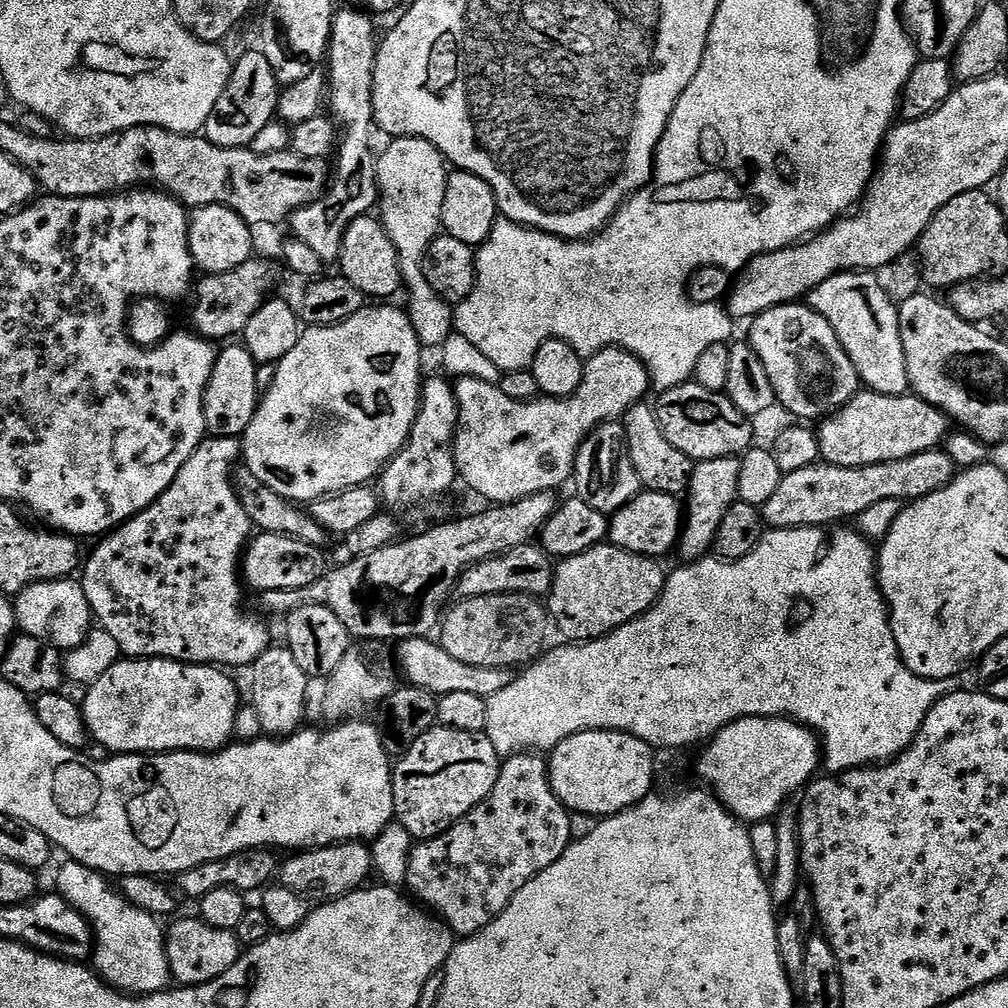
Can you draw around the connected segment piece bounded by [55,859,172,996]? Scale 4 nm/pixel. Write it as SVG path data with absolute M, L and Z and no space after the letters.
M65 859L63 863L64 865L56 872L55 891L88 921L94 941L90 964L96 975L108 987L125 994L149 996L152 992L165 991L172 980L172 971L168 965L168 951L164 945L166 932L163 927L160 929L161 921L146 914L146 910L138 910L138 906L130 903L119 887L103 872L95 872L93 868L82 866L77 860Z

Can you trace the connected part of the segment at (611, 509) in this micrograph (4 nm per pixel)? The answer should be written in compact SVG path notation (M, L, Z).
M623 423L599 424L582 442L576 455L574 484L580 487L579 499L590 502L594 510L605 514L617 512L642 491L638 474L632 465L628 439Z

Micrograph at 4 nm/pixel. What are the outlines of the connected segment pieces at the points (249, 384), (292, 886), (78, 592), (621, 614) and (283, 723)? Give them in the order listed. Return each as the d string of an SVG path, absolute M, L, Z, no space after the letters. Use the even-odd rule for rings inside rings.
M232 342L219 349L204 395L204 417L213 437L243 437L256 413L258 403L258 365L243 343Z
M346 840L342 844L331 844L325 848L309 848L297 851L278 868L278 880L283 887L297 892L312 902L337 900L365 887L364 879L373 875L372 849L367 843Z
M76 578L47 580L27 584L14 597L16 626L25 636L33 636L61 650L77 648L93 631L94 617L90 602L86 602L83 583Z
M610 542L595 544L582 554L565 556L555 565L552 574L552 589L546 597L546 611L551 623L568 636L569 641L583 642L608 636L615 628L638 618L650 610L663 592L666 577L665 570L660 569L661 561L651 556L639 556L621 548L615 548Z
M269 646L250 666L252 672L252 699L250 705L261 718L261 730L276 738L292 735L305 723L304 707L308 704L310 677L298 667L294 654L287 646Z

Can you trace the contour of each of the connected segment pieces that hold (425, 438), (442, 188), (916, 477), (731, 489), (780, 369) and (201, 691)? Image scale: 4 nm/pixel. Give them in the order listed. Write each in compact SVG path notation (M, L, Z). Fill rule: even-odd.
M443 375L432 376L423 381L420 394L420 409L404 449L384 465L378 477L378 495L385 505L392 508L416 508L447 494L452 483L457 483L456 463L452 443L456 437L458 406L456 389L447 384Z
M402 136L391 141L392 144L383 153L379 153L376 162L376 181L380 187L378 216L382 221L390 242L394 242L396 253L402 258L416 256L423 258L430 242L441 235L442 202L446 198L446 182L450 175L449 165L443 154L433 144L420 140L417 136Z
M933 450L914 454L894 462L871 464L861 468L843 468L817 462L806 466L806 470L785 472L778 490L774 490L770 502L762 505L764 523L773 528L819 528L836 526L858 518L870 506L887 499L903 502L921 500L934 494L952 481L958 469L952 463L947 451Z
M723 456L713 460L699 461L693 467L692 481L688 483L686 497L686 515L682 520L680 529L680 552L681 561L691 562L707 557L713 551L718 526L722 526L722 518L726 518L726 510L736 503L738 497L738 470L740 461L734 456Z
M804 302L779 304L751 321L752 348L762 358L766 374L770 374L770 386L774 386L779 407L785 408L800 422L819 422L826 416L846 406L850 398L861 391L862 385L854 362L842 350L838 334Z
M121 658L117 660L102 678L95 680L93 684L87 685L88 692L82 699L84 710L84 727L88 729L89 737L96 740L104 748L109 748L112 754L163 754L165 752L202 752L211 754L227 745L233 739L235 720L242 707L240 692L236 684L227 676L229 673L223 667L210 664L183 664L180 660L153 660L151 658Z

